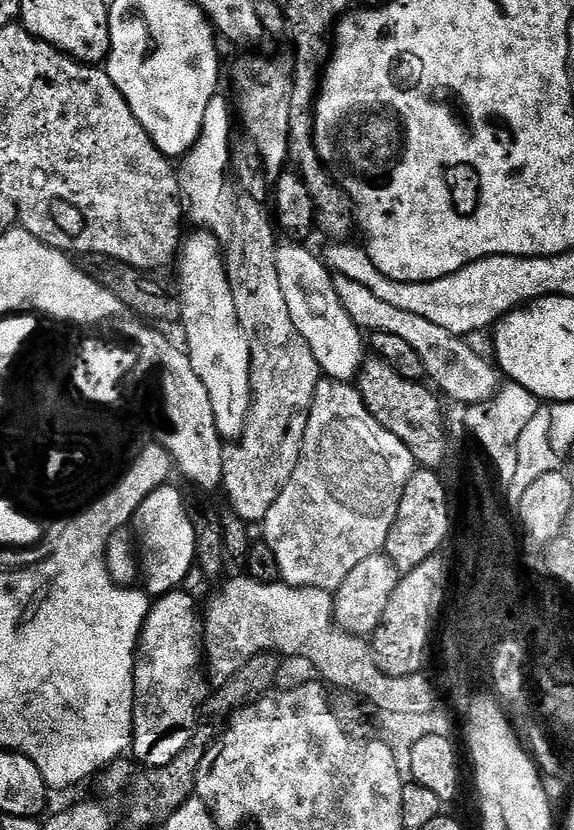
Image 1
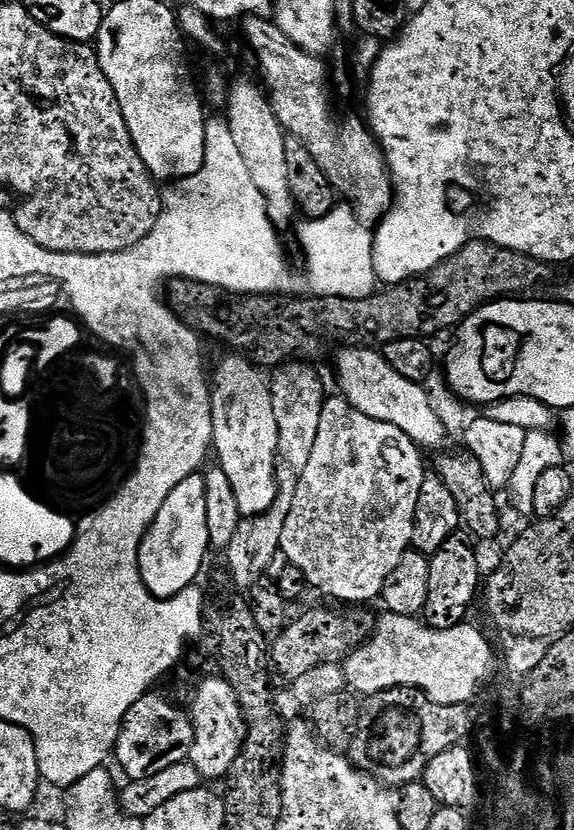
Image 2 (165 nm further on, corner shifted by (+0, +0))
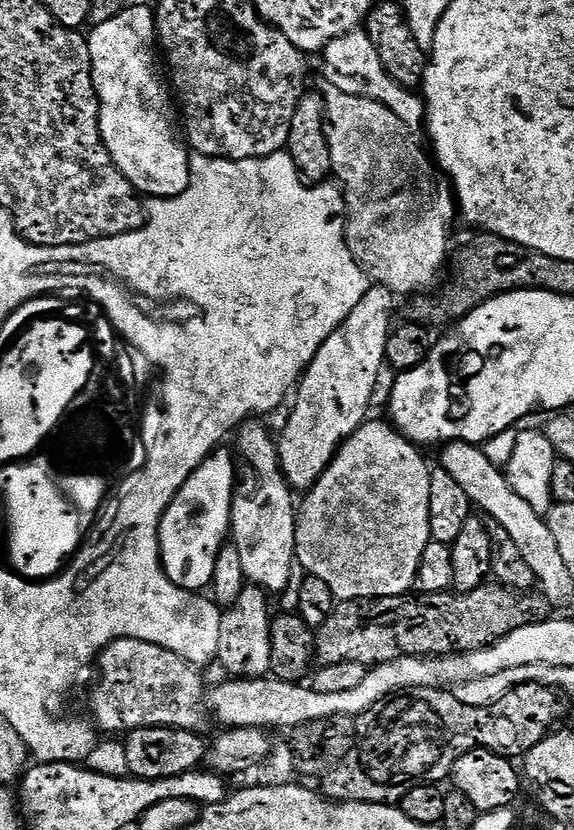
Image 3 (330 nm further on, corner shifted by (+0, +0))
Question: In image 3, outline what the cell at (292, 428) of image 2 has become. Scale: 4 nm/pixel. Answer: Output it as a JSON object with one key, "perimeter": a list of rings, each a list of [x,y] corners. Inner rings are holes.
{"perimeter":[[[245,586],[233,603],[223,609],[218,626],[218,664],[232,678],[264,678],[271,673],[270,666],[270,611],[263,588]]]}

